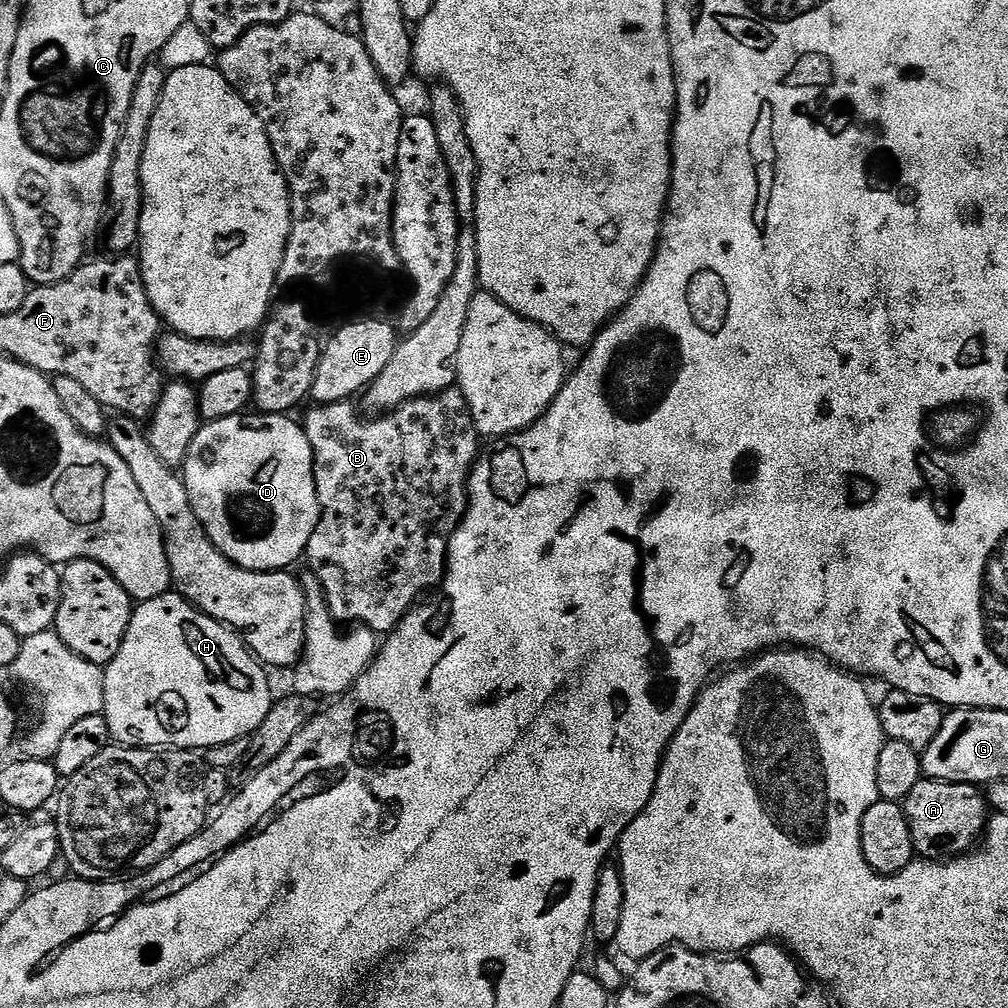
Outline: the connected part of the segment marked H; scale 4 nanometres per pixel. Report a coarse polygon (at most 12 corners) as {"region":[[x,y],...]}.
{"region":[[179,592],[135,605],[108,735],[207,750],[272,709],[265,665]]}

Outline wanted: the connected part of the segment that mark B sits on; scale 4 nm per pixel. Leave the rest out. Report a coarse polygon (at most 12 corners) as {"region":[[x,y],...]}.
{"region":[[458,386],[302,427],[336,621],[439,589],[482,451]]}

